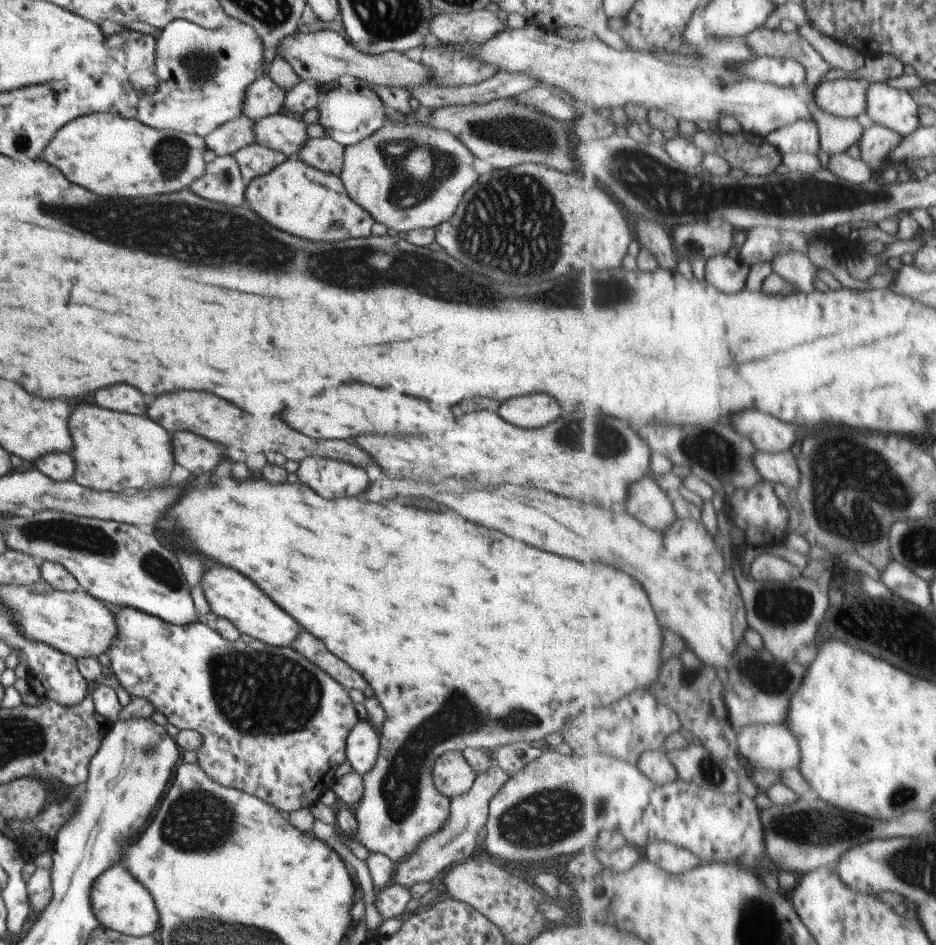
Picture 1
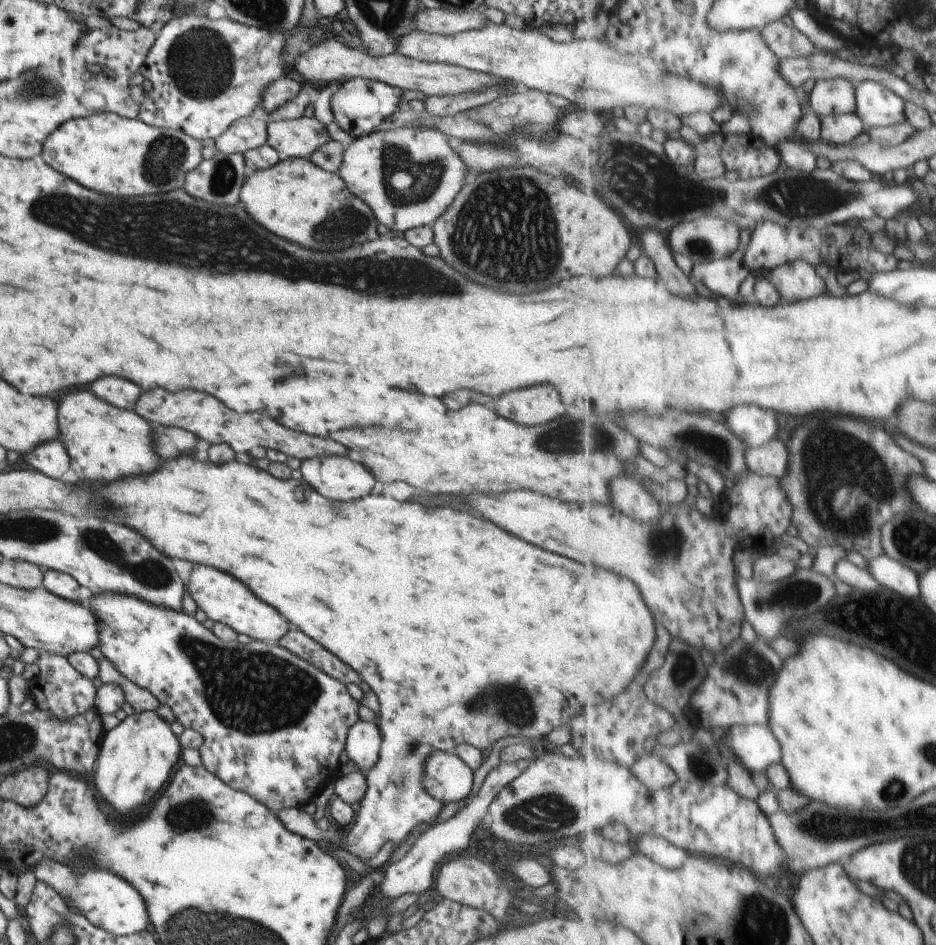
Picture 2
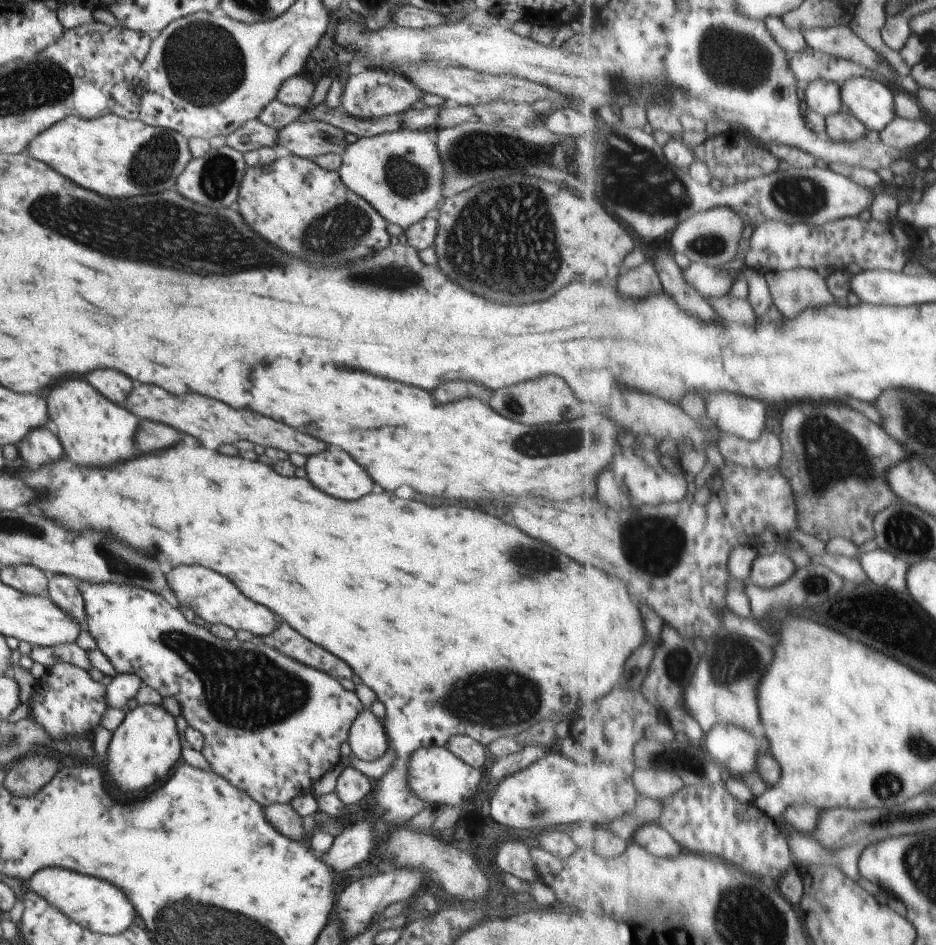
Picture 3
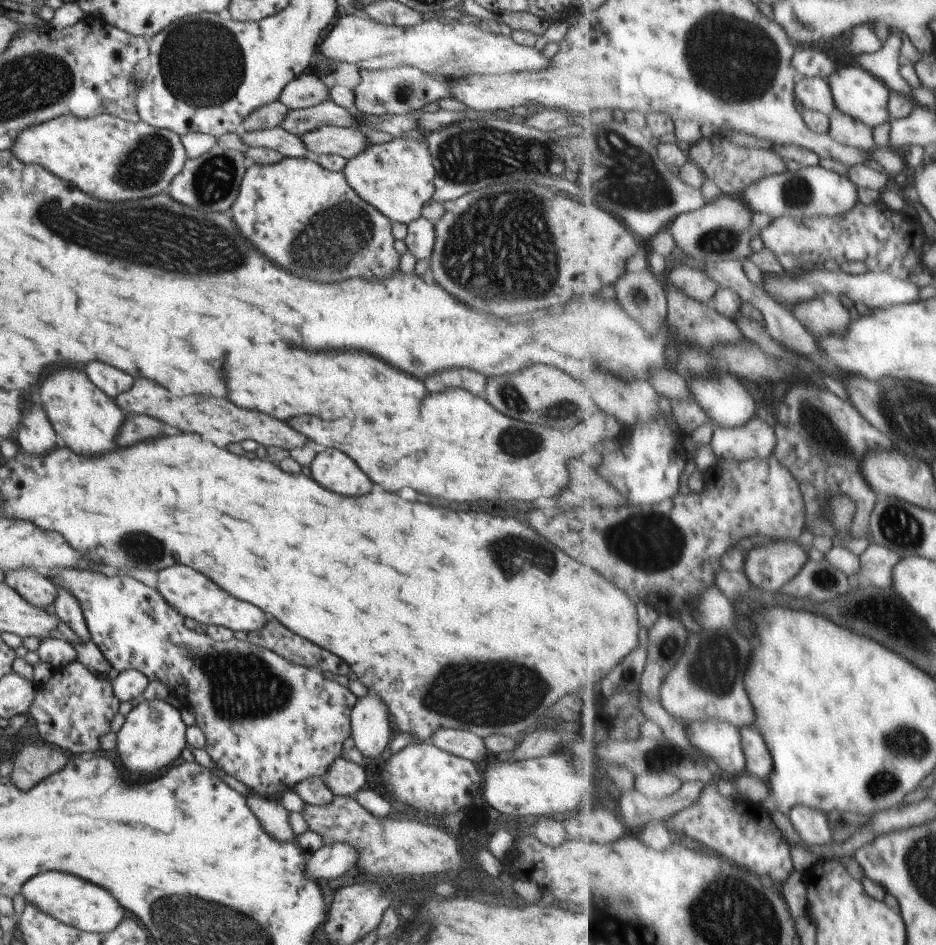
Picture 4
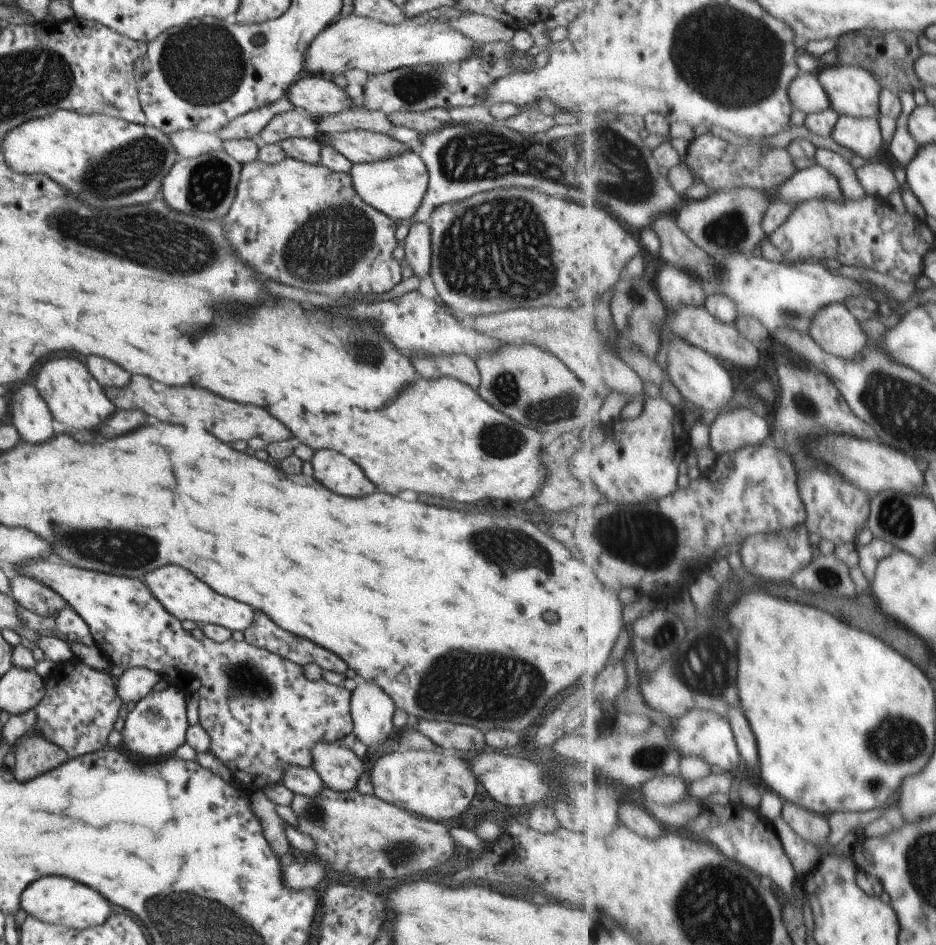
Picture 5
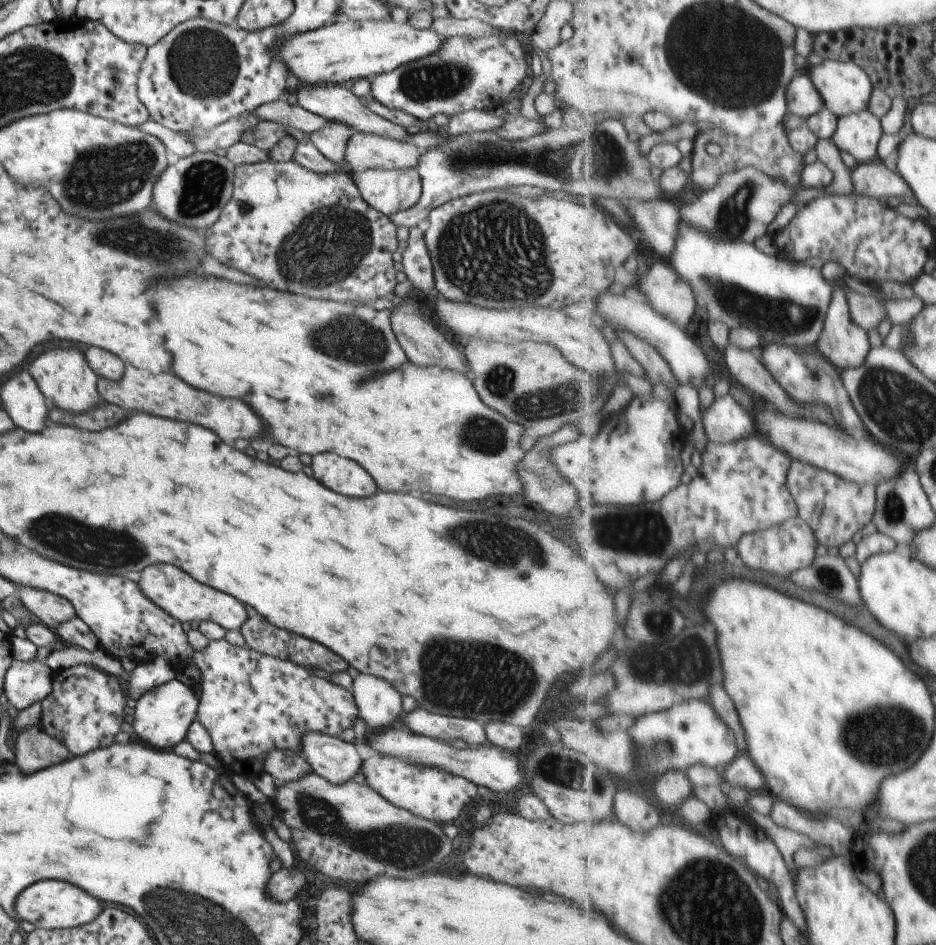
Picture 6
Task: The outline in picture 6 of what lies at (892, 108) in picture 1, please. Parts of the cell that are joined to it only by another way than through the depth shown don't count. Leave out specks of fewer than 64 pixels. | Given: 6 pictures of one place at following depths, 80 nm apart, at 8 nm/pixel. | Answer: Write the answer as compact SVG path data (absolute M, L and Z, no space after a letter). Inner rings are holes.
M824 60L806 71L833 114L840 117L868 109L875 88L869 73L857 64Z

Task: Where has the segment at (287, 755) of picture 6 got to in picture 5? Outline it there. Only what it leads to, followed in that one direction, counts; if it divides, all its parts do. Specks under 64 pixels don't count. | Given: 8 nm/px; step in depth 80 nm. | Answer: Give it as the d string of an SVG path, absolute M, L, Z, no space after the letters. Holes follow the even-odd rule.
M285 765L280 776L280 783L289 792L315 798L321 791L323 784L319 775L311 767Z

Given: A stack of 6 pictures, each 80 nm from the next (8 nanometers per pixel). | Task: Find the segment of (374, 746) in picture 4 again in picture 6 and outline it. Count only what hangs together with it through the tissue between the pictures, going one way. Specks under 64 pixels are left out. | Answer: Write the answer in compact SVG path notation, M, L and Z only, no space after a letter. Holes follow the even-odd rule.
M359 673L352 679L351 690L357 716L365 720L367 731L389 728L401 712L402 694L384 678Z

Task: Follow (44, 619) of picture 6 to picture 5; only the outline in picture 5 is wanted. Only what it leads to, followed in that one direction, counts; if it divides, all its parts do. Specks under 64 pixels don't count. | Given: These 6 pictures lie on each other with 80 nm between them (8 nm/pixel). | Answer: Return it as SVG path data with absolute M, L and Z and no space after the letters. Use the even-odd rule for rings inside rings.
M19 575L8 579L10 596L23 608L39 616L55 616L64 609L66 602L48 586Z

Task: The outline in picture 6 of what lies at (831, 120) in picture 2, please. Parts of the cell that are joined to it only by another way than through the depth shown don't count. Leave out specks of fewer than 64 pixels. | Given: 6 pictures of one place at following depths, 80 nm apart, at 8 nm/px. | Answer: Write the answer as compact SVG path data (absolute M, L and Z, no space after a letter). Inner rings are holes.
M869 109L838 117L838 125L831 140L839 150L851 154L857 164L875 160L879 140L883 138L881 120Z

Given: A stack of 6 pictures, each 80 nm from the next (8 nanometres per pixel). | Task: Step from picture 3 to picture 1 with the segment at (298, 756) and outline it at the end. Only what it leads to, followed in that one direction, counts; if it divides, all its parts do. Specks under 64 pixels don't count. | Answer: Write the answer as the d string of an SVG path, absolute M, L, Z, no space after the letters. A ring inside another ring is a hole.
M109 606L114 610L114 626L118 629L118 635L110 642L106 654L110 660L110 669L114 672L119 686L129 696L139 696L148 700L155 711L165 716L169 724L179 730L189 729L201 735L201 746L196 750L196 763L199 768L216 783L224 787L231 787L276 808L280 813L286 814L291 811L309 808L323 792L329 790L335 780L337 766L345 760L344 744L351 727L358 721L357 714L353 709L353 702L349 699L347 690L310 663L291 647L272 647L261 641L243 643L240 639L234 641L225 640L219 636L210 626L193 621L183 625L174 625L148 615L146 612L131 607Z

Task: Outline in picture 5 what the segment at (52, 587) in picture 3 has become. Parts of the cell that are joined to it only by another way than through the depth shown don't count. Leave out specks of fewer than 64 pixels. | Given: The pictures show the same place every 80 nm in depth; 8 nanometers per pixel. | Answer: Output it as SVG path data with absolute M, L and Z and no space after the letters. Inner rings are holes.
M69 606L54 616L54 628L58 636L65 638L67 643L75 643L86 647L96 647L88 626L83 619Z

